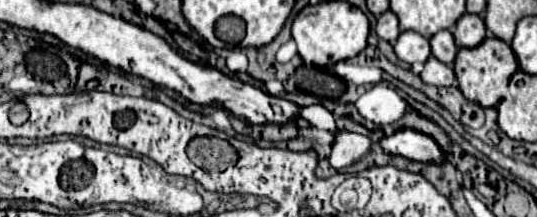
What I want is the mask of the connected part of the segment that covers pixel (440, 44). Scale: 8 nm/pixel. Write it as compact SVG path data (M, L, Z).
M438 31L436 35L432 35L430 39L430 47L432 47L432 55L436 59L440 59L446 65L452 65L458 53L458 47L454 43L454 37L450 31Z

